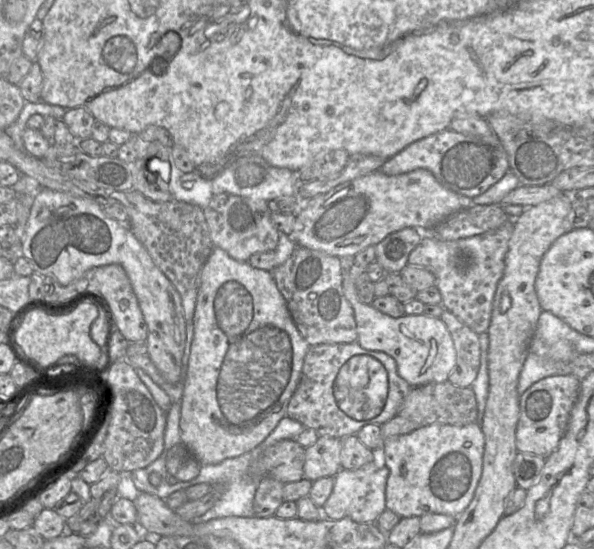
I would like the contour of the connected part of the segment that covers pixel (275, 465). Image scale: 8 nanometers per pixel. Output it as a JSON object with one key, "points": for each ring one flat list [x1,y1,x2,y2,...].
{"points":[[295,439,281,440,266,448,251,464,250,475,259,482,264,477,284,484,304,477,305,448]]}

